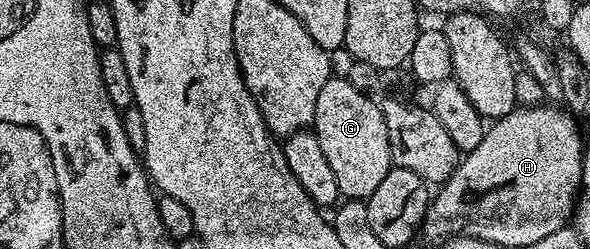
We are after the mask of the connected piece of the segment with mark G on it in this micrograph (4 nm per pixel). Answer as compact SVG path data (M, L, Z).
M330 78L326 85L322 85L322 93L318 93L312 127L318 137L318 145L322 145L322 153L326 153L330 169L334 169L341 196L367 201L393 166L390 137L386 137L386 121L379 102L363 95L348 79Z

